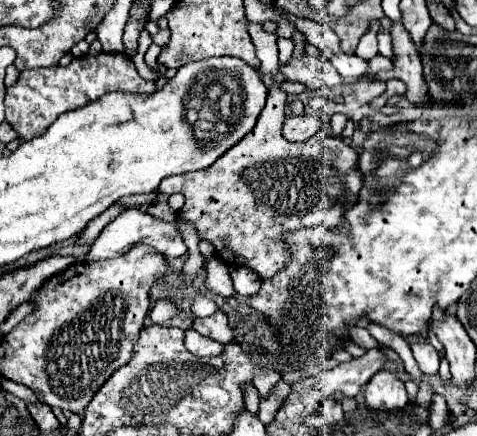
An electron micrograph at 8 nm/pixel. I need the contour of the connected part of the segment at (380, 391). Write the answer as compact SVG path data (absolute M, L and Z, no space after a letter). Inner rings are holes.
M378 371L364 391L364 401L372 409L402 409L408 403L404 381L396 371Z

